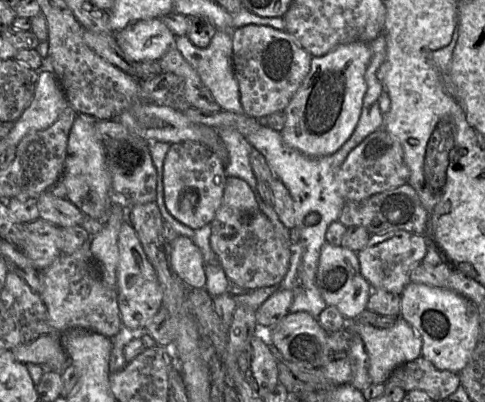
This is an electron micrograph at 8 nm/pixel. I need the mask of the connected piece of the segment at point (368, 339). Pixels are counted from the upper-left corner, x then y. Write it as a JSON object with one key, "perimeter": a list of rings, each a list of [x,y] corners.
{"perimeter":[[[401,316],[392,327],[386,329],[364,325],[355,319],[346,319],[344,329],[349,329],[361,336],[369,357],[368,372],[373,384],[386,383],[395,368],[421,356],[421,337]]]}

